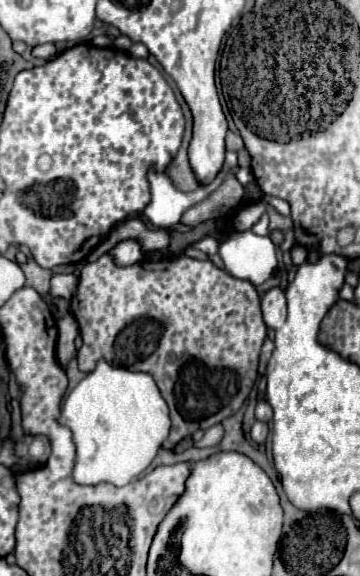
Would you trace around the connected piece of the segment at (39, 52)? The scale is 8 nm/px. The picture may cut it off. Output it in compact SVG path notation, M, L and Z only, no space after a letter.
M41 44L41 46L35 46L35 48L33 48L33 56L35 56L35 58L49 60L49 58L53 58L55 54L57 54L55 44Z

